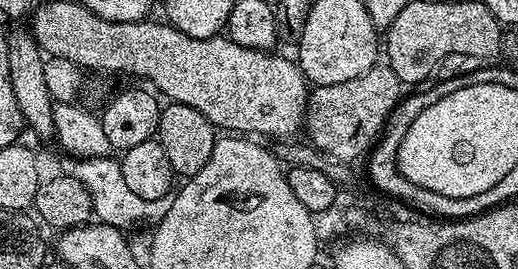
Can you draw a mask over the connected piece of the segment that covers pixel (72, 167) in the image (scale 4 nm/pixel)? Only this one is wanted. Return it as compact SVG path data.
M112 156L81 160L67 157L63 161L62 174L76 177L77 180L80 180L85 185L89 191L90 200L93 201L94 218L110 227L128 229L127 227L137 223L157 224L165 218L166 214L169 213L170 206L176 201L176 190L171 190L154 201L145 201L143 197L138 196L126 184L119 162Z

